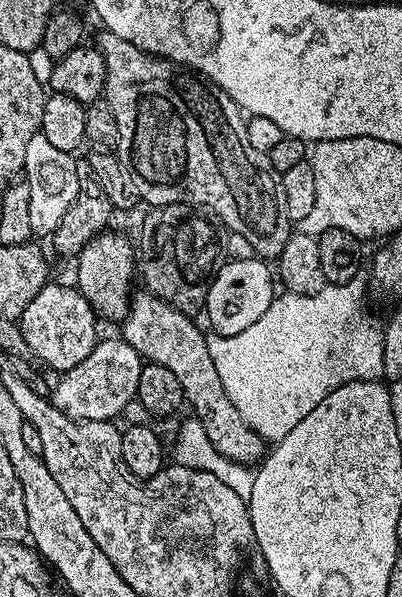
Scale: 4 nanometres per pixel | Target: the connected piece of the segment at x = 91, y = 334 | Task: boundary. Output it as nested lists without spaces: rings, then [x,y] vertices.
[[[48,284],[45,288],[41,288],[41,292],[33,296],[29,308],[25,308],[25,312],[17,321],[19,330],[25,336],[25,344],[29,344],[32,355],[36,359],[39,357],[45,365],[52,366],[56,372],[67,371],[81,360],[85,360],[93,352],[97,341],[95,310],[74,285]]]

